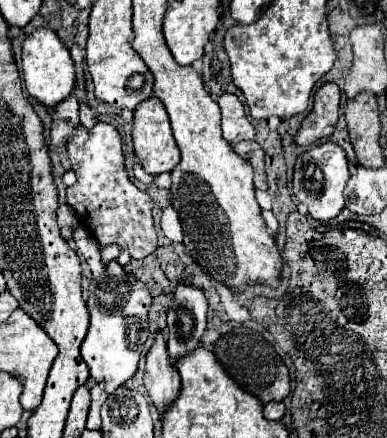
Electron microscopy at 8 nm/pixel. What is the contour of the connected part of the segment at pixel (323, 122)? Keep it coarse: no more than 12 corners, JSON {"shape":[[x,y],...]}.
{"shape":[[334,82],[314,94],[294,144],[312,146],[338,124],[340,90]]}

